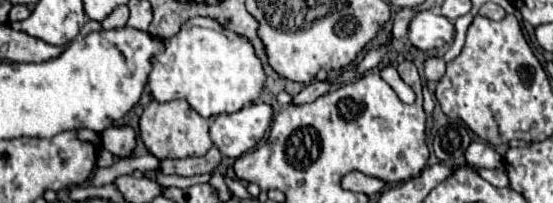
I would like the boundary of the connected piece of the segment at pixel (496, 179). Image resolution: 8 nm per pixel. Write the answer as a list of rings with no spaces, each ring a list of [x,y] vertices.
[[[472,167],[485,181],[489,181],[491,185],[495,187],[507,187],[509,185],[509,179],[507,179],[507,173],[505,169],[480,169]]]

